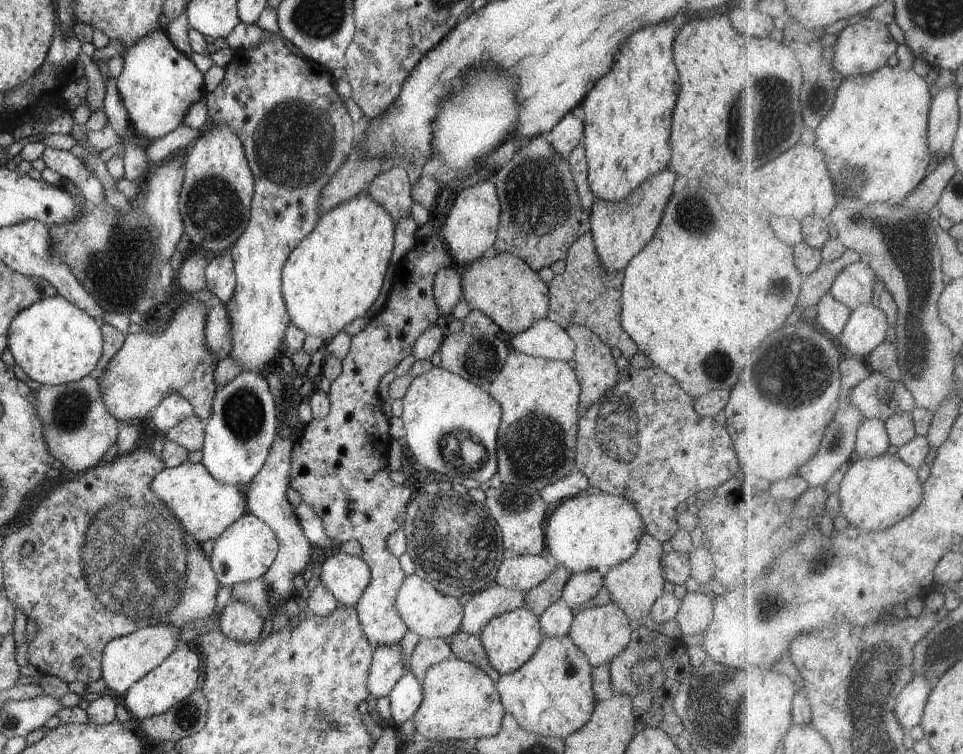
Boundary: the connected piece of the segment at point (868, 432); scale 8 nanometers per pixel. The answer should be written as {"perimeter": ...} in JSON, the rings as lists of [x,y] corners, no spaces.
{"perimeter":[[[864,420],[859,430],[856,457],[862,459],[878,458],[886,454],[892,444],[887,421]]]}

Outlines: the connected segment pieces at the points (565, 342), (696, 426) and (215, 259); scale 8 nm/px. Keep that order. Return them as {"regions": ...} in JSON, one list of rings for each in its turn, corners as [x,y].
{"regions":[[[[540,319],[524,332],[513,335],[512,348],[516,352],[549,361],[568,362],[575,353],[575,342],[557,322]]],[[[631,366],[626,371],[620,371],[619,376],[620,378],[617,380],[617,383],[611,389],[605,390],[604,394],[601,394],[600,398],[597,398],[596,402],[593,402],[584,412],[584,415],[579,418],[574,470],[581,472],[589,480],[589,486],[598,488],[602,493],[624,497],[632,501],[637,508],[638,514],[642,517],[645,532],[653,536],[658,542],[661,542],[661,544],[663,542],[670,542],[671,538],[679,530],[679,526],[676,523],[676,516],[678,515],[676,507],[678,504],[684,502],[686,498],[690,498],[690,495],[706,490],[706,488],[723,490],[733,484],[737,484],[740,477],[738,472],[739,460],[732,444],[732,439],[721,418],[701,417],[694,410],[694,398],[685,390],[682,390],[680,383],[675,378],[654,366],[646,369],[636,369]]],[[[228,251],[211,256],[205,270],[207,287],[214,296],[218,296],[226,304],[232,297],[236,288],[236,277],[232,257]]]]}

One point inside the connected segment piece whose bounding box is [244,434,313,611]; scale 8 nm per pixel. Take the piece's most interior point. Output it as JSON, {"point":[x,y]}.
{"point":[266,495]}

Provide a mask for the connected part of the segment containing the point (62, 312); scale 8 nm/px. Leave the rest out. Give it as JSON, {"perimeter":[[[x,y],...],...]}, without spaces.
{"perimeter":[[[63,296],[42,297],[10,323],[8,350],[26,374],[42,385],[65,385],[97,372],[103,353],[102,320],[92,318]]]}

